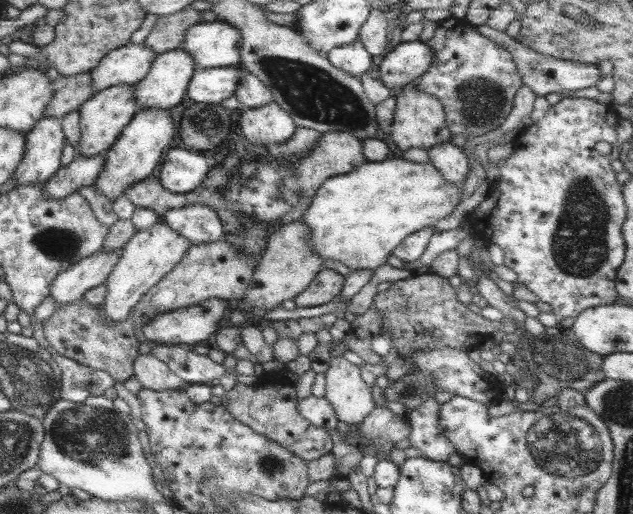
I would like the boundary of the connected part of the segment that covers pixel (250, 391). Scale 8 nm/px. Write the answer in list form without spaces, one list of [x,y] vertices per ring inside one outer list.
[[[278,372],[278,380],[273,373],[264,373],[253,385],[236,383],[231,390],[221,396],[221,405],[229,409],[234,418],[253,427],[259,435],[273,439],[282,446],[300,455],[306,462],[324,457],[332,450],[332,436],[325,428],[314,426],[298,412],[298,398],[294,386],[284,382],[284,375]]]

